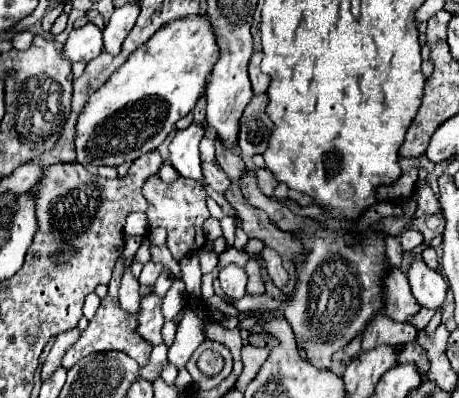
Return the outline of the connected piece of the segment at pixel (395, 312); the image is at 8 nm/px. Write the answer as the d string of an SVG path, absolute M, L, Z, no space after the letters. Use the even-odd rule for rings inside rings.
M390 268L384 284L386 284L384 290L386 316L394 318L396 322L408 322L412 316L420 312L420 304L416 304L416 300L410 294L410 284L406 280L406 274L402 274L398 268Z

